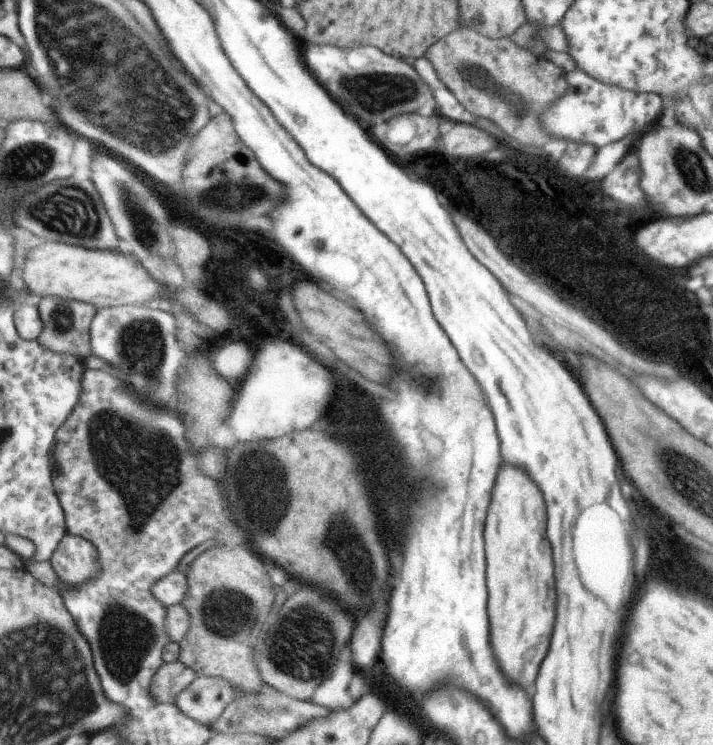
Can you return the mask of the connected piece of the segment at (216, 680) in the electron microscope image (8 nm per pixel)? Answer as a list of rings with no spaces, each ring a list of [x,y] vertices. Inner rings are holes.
[[[195,677],[177,696],[175,704],[179,710],[198,723],[212,728],[236,692],[231,684],[219,677]]]

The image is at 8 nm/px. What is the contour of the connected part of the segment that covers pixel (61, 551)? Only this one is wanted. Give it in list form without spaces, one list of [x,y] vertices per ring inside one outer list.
[[[68,532],[50,561],[58,578],[65,584],[79,586],[101,576],[97,558],[97,548],[89,540]]]

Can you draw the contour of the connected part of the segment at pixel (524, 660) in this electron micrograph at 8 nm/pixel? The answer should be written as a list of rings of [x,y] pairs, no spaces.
[[[501,460],[501,470],[497,470],[497,478],[495,478],[493,486],[495,486],[493,488],[493,502],[489,502],[489,518],[485,520],[485,550],[489,550],[489,622],[493,622],[493,654],[501,662],[501,668],[505,670],[505,674],[509,674],[509,678],[513,678],[513,682],[517,682],[521,688],[525,688],[525,686],[531,686],[535,680],[537,666],[543,660],[543,654],[547,650],[547,640],[549,640],[549,632],[551,632],[553,616],[555,616],[551,552],[549,552],[549,544],[545,540],[545,504],[543,504],[543,496],[541,496],[539,488],[529,478],[529,474],[513,468],[505,460]]]

